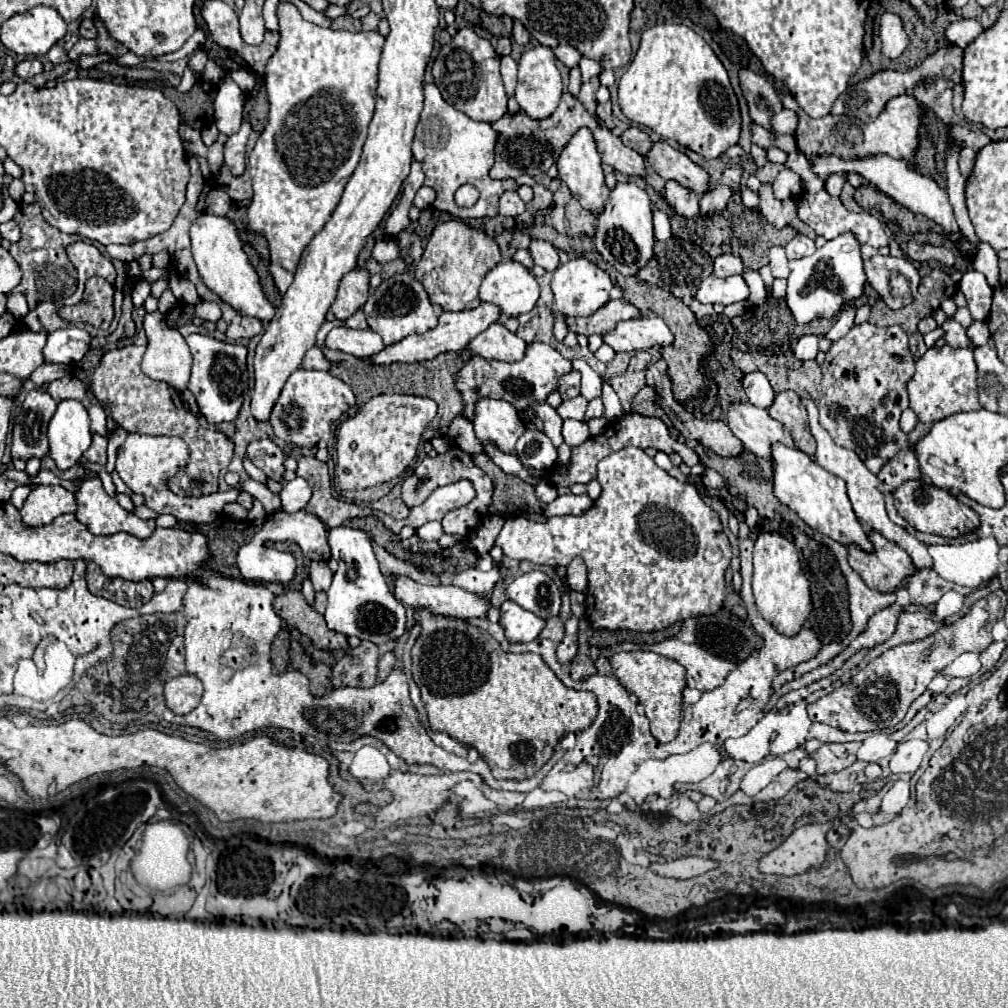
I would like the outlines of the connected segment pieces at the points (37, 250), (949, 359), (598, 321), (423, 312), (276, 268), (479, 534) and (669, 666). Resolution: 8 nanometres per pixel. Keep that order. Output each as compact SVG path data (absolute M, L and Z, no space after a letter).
M19 204L19 210L15 214L15 222L21 226L21 240L17 244L11 246L11 256L17 260L17 264L23 270L23 280L21 284L15 288L15 292L21 292L27 302L29 308L33 310L37 302L43 302L43 294L71 294L75 290L77 284L77 270L75 266L69 262L65 248L69 244L76 241L85 241L96 246L100 252L110 261L112 259L108 256L105 246L97 241L87 240L77 234L63 234L57 228L53 228L51 224L47 224L47 220L41 216L41 208L39 204Z
M973 321L966 330L972 348L951 348L945 344L943 348L929 348L917 362L915 362L915 376L909 380L909 408L917 414L917 426L907 434L909 446L913 448L925 432L937 422L957 412L969 412L979 410L979 398L977 398L977 366L975 366L974 351L986 344L990 339L990 332L987 324L982 321Z
M619 298L610 300L609 304L599 308L589 318L565 318L565 320L567 320L569 330L573 330L575 334L583 334L583 336L599 334L599 336L605 336L605 334L613 332L613 328L619 322L633 320L633 318L639 318L639 310L633 304Z
M407 272L383 280L381 286L365 302L363 312L367 316L369 328L381 336L383 344L395 344L409 334L423 334L437 326L437 314L429 302L423 284Z
M271 264L271 274L273 274L273 280L275 280L275 286L279 288L281 294L285 294L285 290L289 288L289 284L293 282L293 274L287 272L285 268L281 268L279 264Z
M495 514L495 516L487 516L487 518L469 534L469 542L471 542L471 546L475 548L477 554L487 554L487 552L493 548L495 538L497 538L503 522L505 522L505 520L503 520L501 516L497 516L497 514Z
M619 652L611 658L613 674L619 678L619 682L639 698L639 702L645 708L645 716L651 722L651 734L659 742L671 742L677 736L679 722L681 722L681 710L683 710L683 688L685 688L685 668L669 660L665 656L659 656L655 652Z

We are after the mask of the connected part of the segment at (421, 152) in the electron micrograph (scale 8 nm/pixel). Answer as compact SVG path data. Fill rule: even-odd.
M435 84L425 86L425 108L421 112L421 120L417 124L417 134L413 140L413 156L421 162L425 170L425 186L431 186L437 192L433 206L437 210L445 210L455 218L485 218L497 216L499 212L499 198L507 190L517 190L519 184L515 180L493 180L489 170L495 158L495 142L497 132L491 128L489 122L475 122L463 112L457 112L449 106ZM473 184L479 190L479 200L471 208L459 208L453 200L453 194L459 186Z

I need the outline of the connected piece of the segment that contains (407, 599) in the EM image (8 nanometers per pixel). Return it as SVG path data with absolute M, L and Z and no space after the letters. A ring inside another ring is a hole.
M395 576L395 598L417 610L429 610L433 614L455 618L483 618L489 612L489 602L481 596L465 592L457 586L423 586L407 576Z

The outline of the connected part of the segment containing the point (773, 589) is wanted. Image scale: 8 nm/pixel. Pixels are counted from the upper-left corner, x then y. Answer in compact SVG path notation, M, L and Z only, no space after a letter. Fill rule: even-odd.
M775 532L759 534L753 550L753 566L753 596L759 614L769 624L773 624L779 634L795 636L811 614L809 580L801 570L801 560L795 544Z

